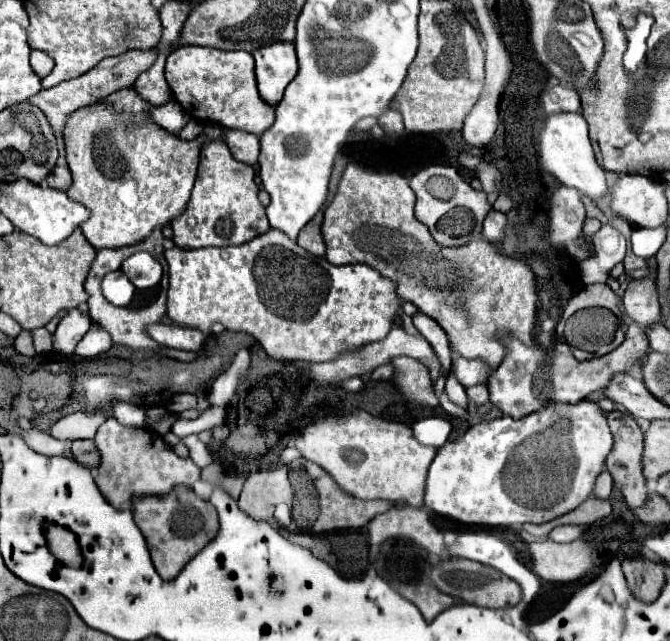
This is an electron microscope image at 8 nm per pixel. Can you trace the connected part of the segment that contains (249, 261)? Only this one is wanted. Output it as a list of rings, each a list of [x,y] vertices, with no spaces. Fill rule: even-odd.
[[[268,229],[266,233],[254,237],[252,241],[244,243],[244,245],[236,245],[236,247],[206,247],[200,249],[180,249],[180,247],[172,247],[164,253],[166,261],[168,261],[168,279],[170,279],[170,287],[168,287],[168,303],[166,303],[166,315],[170,317],[172,323],[180,325],[180,327],[192,327],[198,329],[202,333],[210,333],[214,323],[222,323],[228,331],[242,331],[242,333],[250,333],[252,337],[256,337],[256,341],[262,345],[262,349],[266,351],[266,355],[270,359],[276,361],[306,361],[306,363],[324,363],[330,359],[336,359],[338,355],[342,355],[342,351],[356,351],[358,347],[364,347],[366,343],[374,343],[378,339],[384,339],[390,333],[390,327],[394,325],[394,319],[398,317],[400,311],[400,303],[402,299],[396,293],[396,283],[392,279],[386,279],[382,275],[378,275],[378,271],[374,271],[372,267],[366,265],[330,265],[324,257],[314,257],[308,251],[304,251],[302,247],[298,247],[296,241],[290,241],[288,235],[282,235],[282,231],[274,231]]]

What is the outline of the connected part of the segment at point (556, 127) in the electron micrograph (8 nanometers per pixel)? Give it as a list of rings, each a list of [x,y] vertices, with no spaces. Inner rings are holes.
[[[556,113],[546,117],[540,133],[540,171],[556,177],[562,185],[578,189],[588,199],[602,199],[608,193],[604,169],[596,163],[592,143],[588,139],[586,119],[578,113]]]

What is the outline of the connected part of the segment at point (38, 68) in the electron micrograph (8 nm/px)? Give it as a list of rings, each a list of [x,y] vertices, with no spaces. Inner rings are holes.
[[[32,51],[30,53],[30,65],[32,65],[32,69],[38,77],[46,77],[54,69],[54,61],[42,51]]]

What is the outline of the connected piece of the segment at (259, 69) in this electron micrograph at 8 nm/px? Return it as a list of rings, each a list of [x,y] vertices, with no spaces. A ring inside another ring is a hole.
[[[272,43],[260,47],[258,51],[254,51],[254,61],[256,61],[256,79],[260,97],[270,105],[278,105],[286,85],[298,73],[294,45]]]

